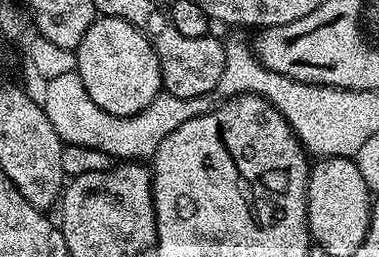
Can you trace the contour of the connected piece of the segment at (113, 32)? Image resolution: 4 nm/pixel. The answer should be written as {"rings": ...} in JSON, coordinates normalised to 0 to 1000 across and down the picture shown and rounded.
{"rings":[[[256,62],[243,101],[227,121],[216,167],[195,202],[201,214],[198,280],[216,307],[216,339],[227,370],[237,370],[237,385],[248,385],[248,401],[259,401],[269,432],[290,432],[290,447],[325,455],[354,447],[375,432],[375,416],[385,416],[385,401],[396,401],[396,385],[406,385],[427,354],[417,230],[391,156],[340,82]]]}

